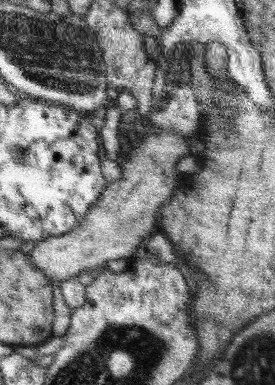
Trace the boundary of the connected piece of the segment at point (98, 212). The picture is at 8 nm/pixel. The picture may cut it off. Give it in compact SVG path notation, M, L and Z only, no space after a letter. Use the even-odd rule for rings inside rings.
M162 128L156 134L148 132L146 138L133 145L127 154L128 159L120 163L120 180L108 183L98 202L90 207L84 219L71 232L39 241L28 256L30 264L40 272L44 272L44 276L51 284L62 284L84 270L94 273L110 260L132 259L134 254L141 250L143 240L157 230L158 211L160 207L164 207L164 203L170 202L172 193L178 188L182 173L176 170L176 163L184 155L191 154L189 144L188 138L176 132L166 132Z

